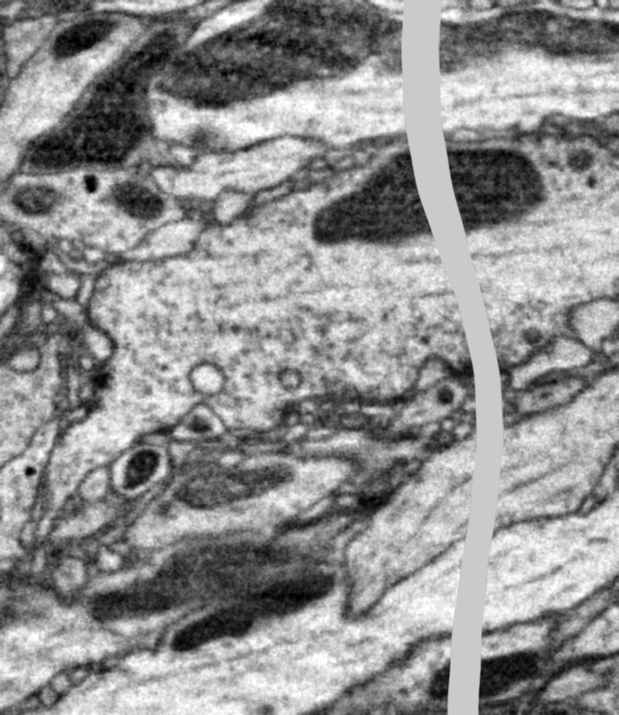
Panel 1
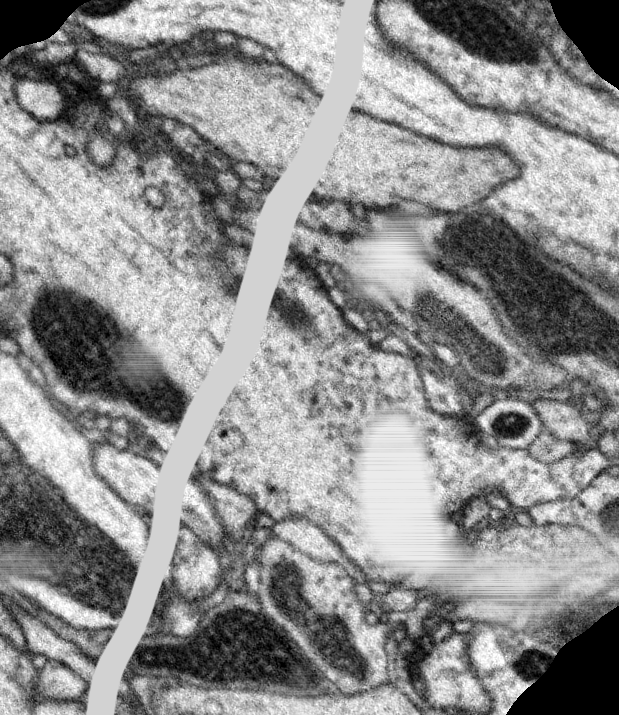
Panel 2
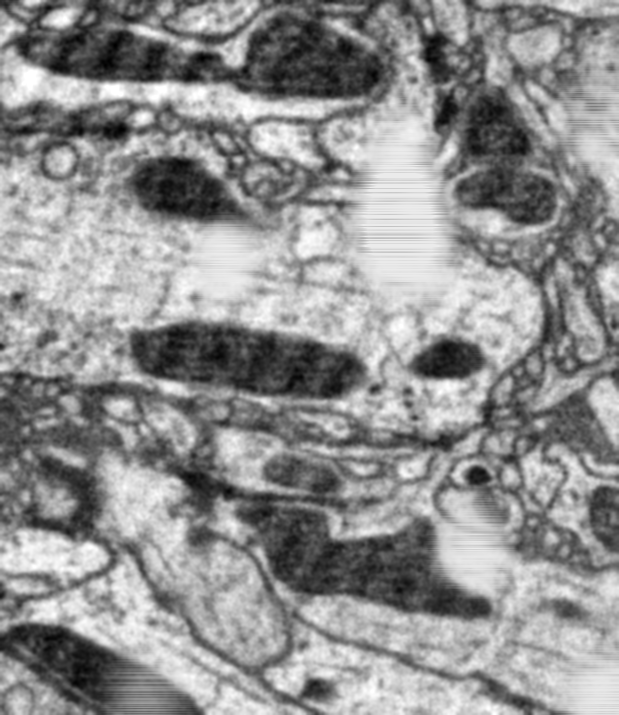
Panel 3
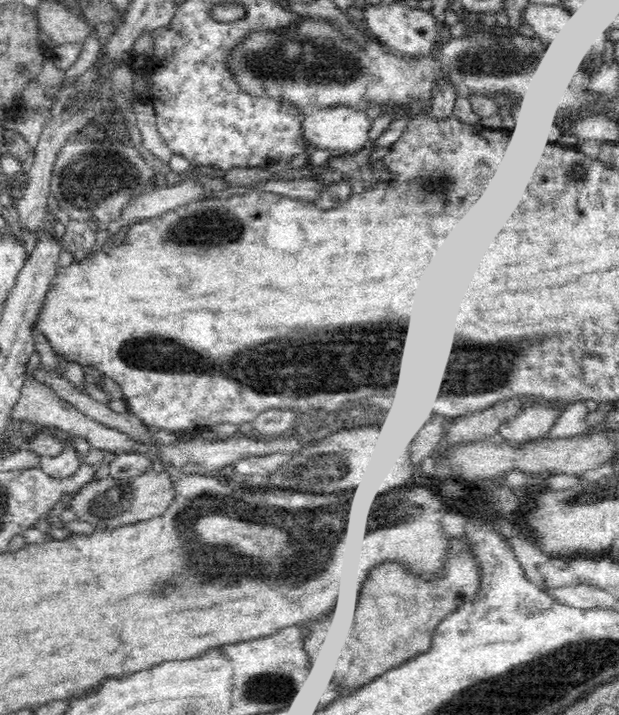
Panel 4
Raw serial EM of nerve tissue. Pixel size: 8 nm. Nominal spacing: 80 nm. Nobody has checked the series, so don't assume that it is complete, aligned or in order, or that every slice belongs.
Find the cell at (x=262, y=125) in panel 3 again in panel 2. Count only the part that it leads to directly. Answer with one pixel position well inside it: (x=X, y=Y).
(x=138, y=481)

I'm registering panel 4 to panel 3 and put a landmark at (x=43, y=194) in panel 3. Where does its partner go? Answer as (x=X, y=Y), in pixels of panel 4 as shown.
(x=593, y=207)

